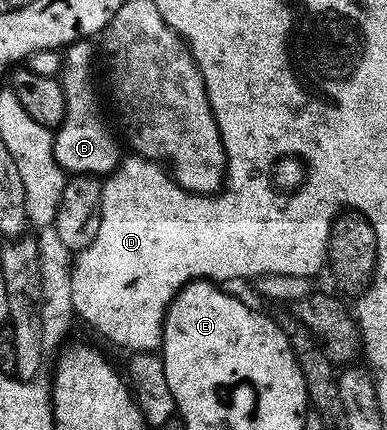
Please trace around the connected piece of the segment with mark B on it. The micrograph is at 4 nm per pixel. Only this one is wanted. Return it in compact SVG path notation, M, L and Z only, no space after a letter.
M82 39L80 41L74 41L72 45L68 46L64 50L63 53L63 64L61 66L61 71L59 74L59 80L61 83L61 86L63 87L63 91L65 92L65 117L63 120L61 120L60 125L56 126L55 132L53 133L53 154L55 155L55 159L59 163L59 167L63 170L65 170L66 174L72 175L72 174L92 174L92 175L108 175L113 172L114 169L117 168L122 156L123 156L123 150L120 149L119 146L117 146L117 141L115 138L113 138L113 133L111 130L108 129L107 126L105 126L105 121L103 118L101 118L101 105L99 102L97 102L97 89L95 86L93 86L93 53L95 57L95 49L93 46L93 49L88 40Z

